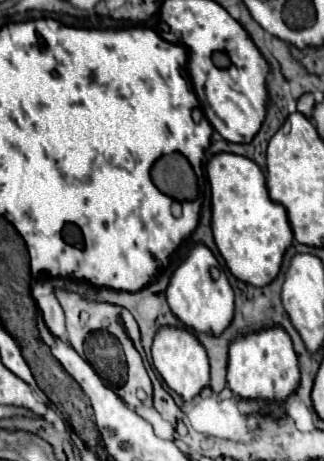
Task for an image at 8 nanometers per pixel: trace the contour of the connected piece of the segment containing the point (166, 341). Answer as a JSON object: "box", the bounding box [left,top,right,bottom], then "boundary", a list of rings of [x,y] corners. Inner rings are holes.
{"box":[152,327,210,401],"boundary":[[[160,327],[152,343],[152,359],[162,379],[168,383],[168,387],[174,389],[178,395],[182,395],[186,401],[196,397],[200,389],[210,383],[210,365],[208,365],[206,349],[196,339],[196,335],[188,329]]]}

